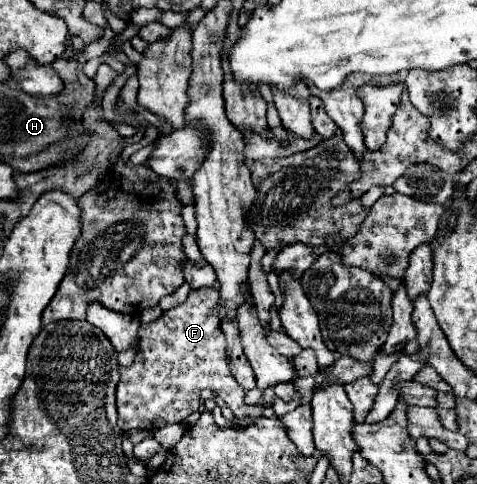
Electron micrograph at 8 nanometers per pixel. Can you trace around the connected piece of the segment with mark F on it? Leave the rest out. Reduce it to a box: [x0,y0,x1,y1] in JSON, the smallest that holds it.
[117,289,263,431]

